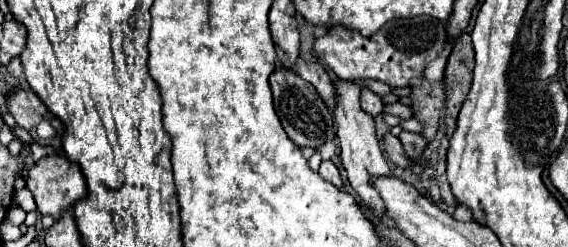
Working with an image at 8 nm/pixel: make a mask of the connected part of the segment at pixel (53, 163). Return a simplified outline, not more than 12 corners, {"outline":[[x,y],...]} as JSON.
{"outline":[[55,155],[27,169],[37,211],[59,219],[87,195],[77,163]]}

